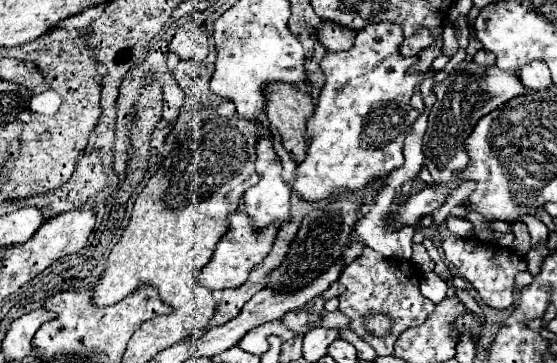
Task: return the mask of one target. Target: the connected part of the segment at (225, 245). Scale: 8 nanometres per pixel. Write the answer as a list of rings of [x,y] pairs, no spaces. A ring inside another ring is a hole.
[[[240,202],[238,210],[234,210],[228,216],[228,234],[218,242],[214,256],[210,258],[210,262],[206,264],[206,268],[200,272],[200,282],[210,288],[210,290],[224,290],[224,288],[238,288],[240,284],[246,282],[248,272],[252,266],[260,264],[262,258],[270,252],[274,238],[276,238],[276,226],[278,224],[268,224],[262,230],[256,230],[252,226],[250,216],[244,210],[244,204]]]

